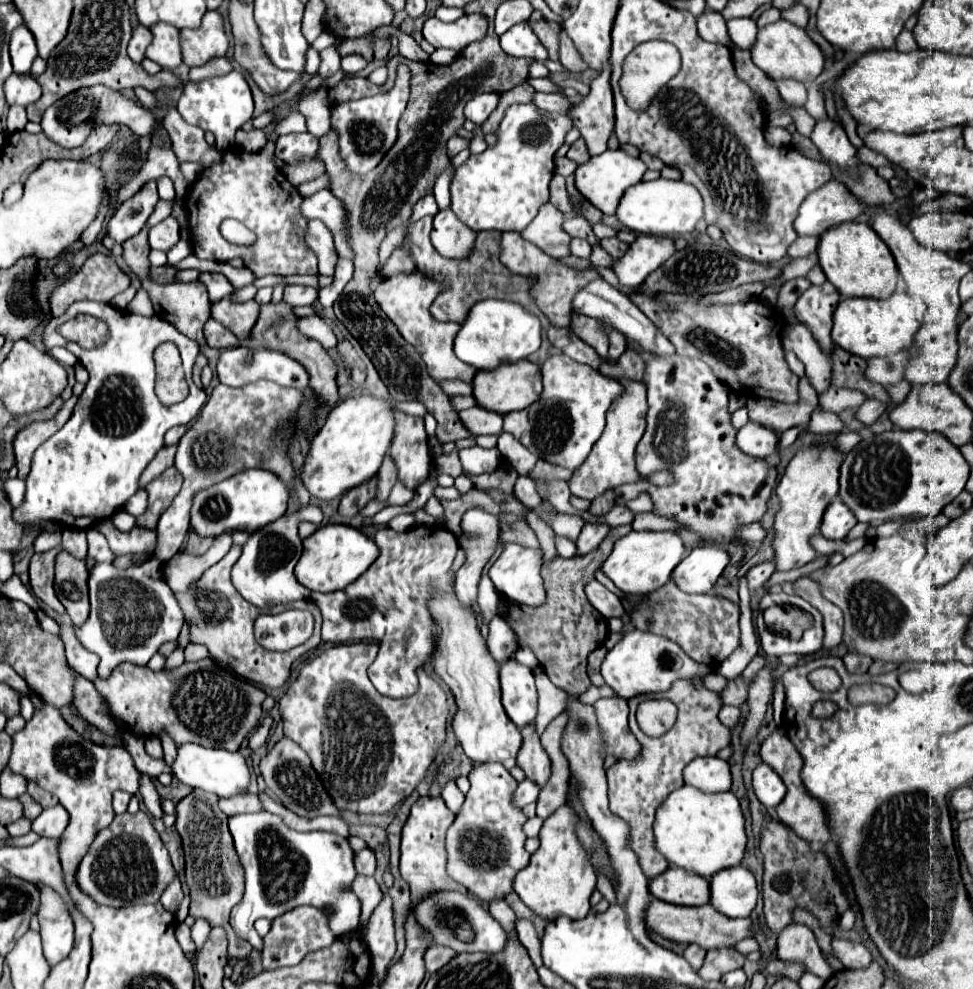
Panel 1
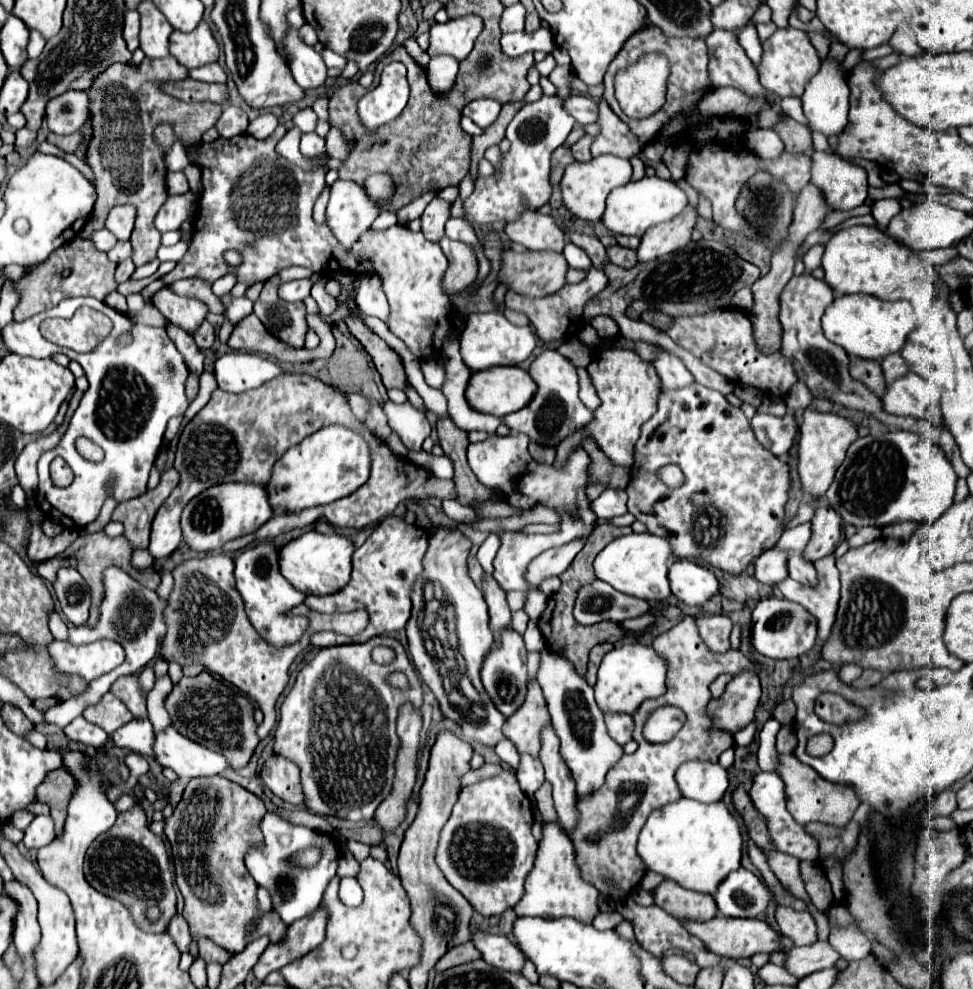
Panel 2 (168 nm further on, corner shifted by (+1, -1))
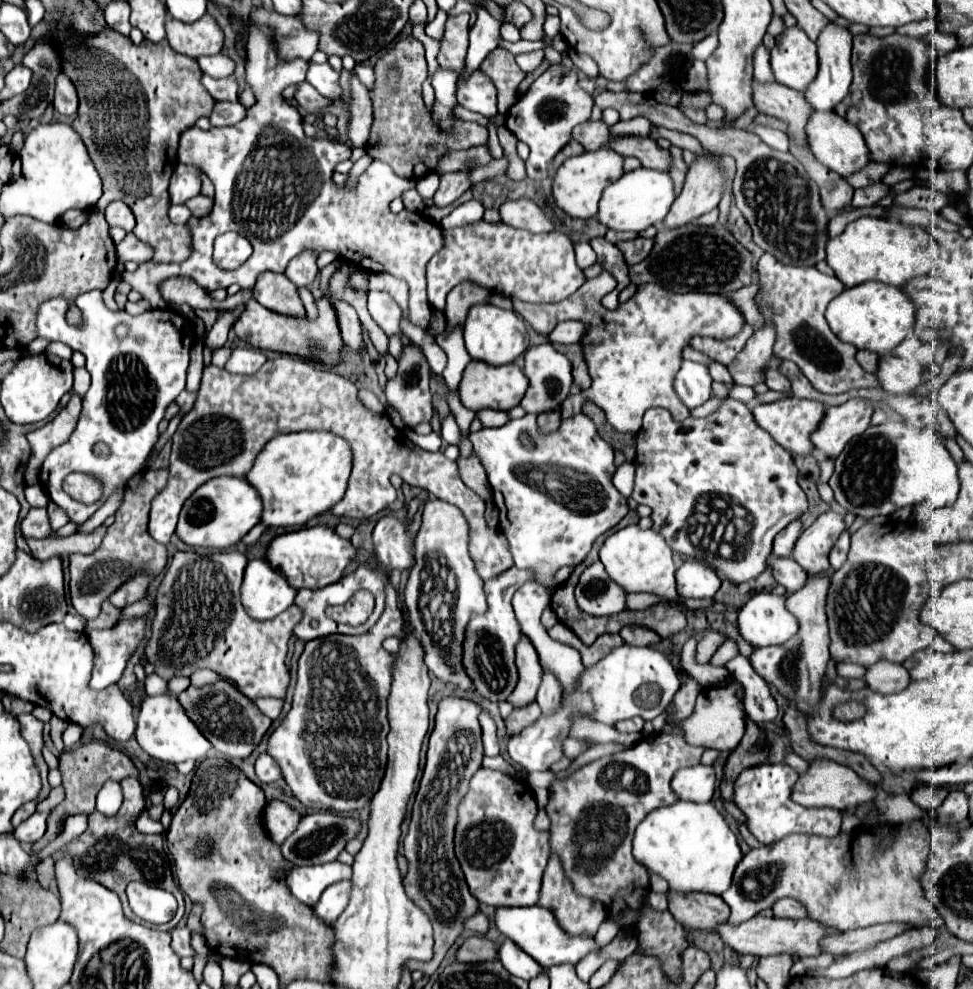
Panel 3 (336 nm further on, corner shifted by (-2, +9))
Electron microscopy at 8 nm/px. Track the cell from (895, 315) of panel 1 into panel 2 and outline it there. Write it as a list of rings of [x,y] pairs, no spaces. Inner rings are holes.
[[[869,294],[839,296],[831,308],[825,310],[821,322],[827,340],[845,348],[849,356],[867,360],[879,360],[887,354],[899,352],[905,346],[907,336],[915,330],[913,306],[907,300],[881,300]]]

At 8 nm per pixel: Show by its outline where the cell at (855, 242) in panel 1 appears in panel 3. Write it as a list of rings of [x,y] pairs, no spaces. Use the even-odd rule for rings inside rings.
[[[862,216],[846,226],[846,230],[830,238],[826,244],[826,262],[834,270],[836,278],[850,286],[864,284],[868,280],[880,280],[892,286],[906,284],[906,280],[914,280],[914,276],[926,276],[938,264],[940,246],[926,230],[910,230],[886,218]]]

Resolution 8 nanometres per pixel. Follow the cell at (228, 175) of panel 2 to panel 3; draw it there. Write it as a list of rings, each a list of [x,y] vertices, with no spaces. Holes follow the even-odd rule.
[[[254,24],[254,26],[250,28],[246,50],[248,50],[246,80],[248,80],[248,84],[254,88],[254,94],[256,94],[256,98],[258,98],[258,102],[248,110],[246,118],[244,118],[242,122],[234,124],[234,126],[224,126],[224,128],[200,130],[198,126],[192,126],[192,128],[188,128],[188,130],[180,136],[178,162],[182,162],[182,164],[192,164],[192,166],[200,168],[200,170],[212,180],[212,184],[214,184],[214,188],[216,188],[216,194],[214,194],[214,208],[212,208],[212,212],[210,212],[208,216],[204,216],[204,218],[190,218],[190,220],[188,220],[188,228],[190,228],[190,234],[192,234],[192,256],[190,256],[186,262],[182,262],[182,264],[174,264],[174,262],[172,262],[172,264],[144,262],[144,264],[140,264],[140,268],[138,268],[136,272],[126,272],[126,270],[124,270],[124,272],[122,272],[122,282],[128,282],[134,290],[138,290],[142,296],[146,296],[146,298],[150,300],[152,308],[168,308],[166,300],[162,300],[162,294],[158,292],[158,284],[162,284],[162,280],[168,280],[170,276],[188,276],[188,278],[194,278],[200,286],[208,288],[210,292],[212,292],[212,290],[218,290],[218,288],[228,288],[230,284],[240,284],[240,288],[252,288],[254,282],[256,282],[256,278],[258,278],[262,272],[266,272],[266,270],[272,270],[272,272],[284,272],[286,266],[288,266],[288,262],[290,262],[294,256],[302,254],[304,250],[312,250],[312,252],[318,252],[318,254],[324,252],[324,250],[330,250],[330,252],[334,252],[338,258],[342,258],[342,260],[346,260],[346,262],[352,262],[354,266],[360,266],[360,268],[366,270],[366,272],[388,272],[388,274],[396,276],[396,278],[408,282],[408,286],[410,286],[408,320],[410,320],[414,326],[418,326],[418,328],[422,328],[422,330],[428,330],[428,328],[430,328],[430,318],[432,318],[432,308],[430,308],[430,302],[428,302],[428,298],[426,298],[426,264],[430,262],[430,258],[434,256],[434,252],[440,252],[440,250],[442,250],[442,244],[444,244],[444,240],[442,240],[442,230],[440,230],[440,226],[436,226],[436,224],[430,222],[430,220],[418,220],[418,214],[414,212],[402,210],[399,214],[395,214],[390,210],[390,202],[392,202],[392,198],[398,196],[400,192],[408,190],[408,188],[414,188],[414,186],[416,186],[416,180],[400,178],[400,176],[398,176],[388,164],[374,160],[370,166],[366,168],[364,173],[362,173],[362,176],[358,178],[358,186],[356,186],[354,192],[346,192],[344,188],[336,188],[334,182],[332,182],[332,172],[334,172],[336,162],[330,162],[330,160],[320,158],[320,160],[314,160],[314,164],[310,166],[310,152],[318,152],[318,154],[320,154],[320,150],[330,150],[330,142],[336,142],[336,140],[330,140],[330,138],[314,138],[314,140],[312,140],[312,138],[306,138],[306,134],[304,134],[304,130],[302,130],[302,120],[300,120],[298,110],[296,110],[294,106],[290,106],[290,104],[282,98],[282,90],[284,90],[286,86],[290,86],[290,84],[298,84],[298,82],[302,82],[302,80],[306,78],[308,62],[302,60],[302,58],[294,58],[294,60],[288,60],[288,62],[286,62],[286,60],[280,60],[280,58],[278,58],[278,50],[276,50],[276,40],[274,40],[274,28],[272,28],[272,26],[266,26],[266,24]],[[228,230],[238,230],[240,234],[244,234],[244,238],[248,238],[250,244],[252,244],[252,248],[254,248],[252,256],[250,256],[240,268],[236,268],[234,272],[222,272],[222,268],[218,268],[218,266],[214,264],[214,260],[212,260],[212,244],[214,244],[214,238],[220,236],[220,234],[224,234],[224,232],[228,232]]]

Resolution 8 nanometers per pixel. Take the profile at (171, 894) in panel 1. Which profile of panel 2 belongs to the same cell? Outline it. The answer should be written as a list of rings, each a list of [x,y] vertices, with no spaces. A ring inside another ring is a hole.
[[[177,914],[171,924],[169,924],[169,936],[173,938],[175,946],[179,948],[179,952],[189,952],[189,944],[191,944],[191,934],[189,934],[189,926],[185,922],[185,918],[181,918],[181,914]]]

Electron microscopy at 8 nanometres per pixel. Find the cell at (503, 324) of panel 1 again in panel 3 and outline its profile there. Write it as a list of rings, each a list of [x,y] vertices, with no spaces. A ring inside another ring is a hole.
[[[490,303],[474,304],[467,314],[464,322],[464,340],[466,350],[474,360],[482,360],[492,366],[502,366],[514,362],[522,352],[528,348],[528,330],[522,316],[518,318],[516,312],[500,310]]]

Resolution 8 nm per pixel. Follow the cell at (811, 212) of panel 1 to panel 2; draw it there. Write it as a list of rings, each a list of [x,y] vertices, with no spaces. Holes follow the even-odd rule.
[[[811,152],[811,180],[823,190],[833,210],[851,210],[867,198],[865,168],[843,160],[833,152]]]

